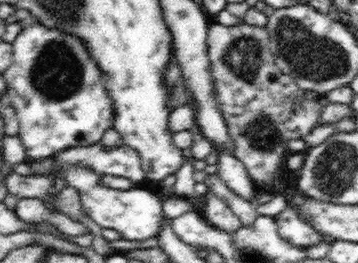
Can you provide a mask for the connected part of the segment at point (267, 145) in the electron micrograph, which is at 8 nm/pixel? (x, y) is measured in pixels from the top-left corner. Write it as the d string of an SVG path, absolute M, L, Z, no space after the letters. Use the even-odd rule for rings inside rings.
M215 20L208 31L208 58L213 67L215 98L218 98L236 156L244 163L252 180L278 184L288 154L286 142L310 133L317 126L328 101L324 94L302 90L290 75L283 74L270 44L266 27L243 22L222 26Z

